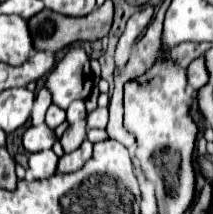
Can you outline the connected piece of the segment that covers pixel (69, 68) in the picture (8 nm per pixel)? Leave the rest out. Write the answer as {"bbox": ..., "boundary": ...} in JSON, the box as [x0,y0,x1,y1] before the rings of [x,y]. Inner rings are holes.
{"bbox":[46,48,92,110],"boundary":[[[70,48],[46,76],[46,88],[52,92],[52,102],[62,110],[66,110],[72,100],[88,98],[92,92],[92,74],[86,52],[82,48]]]}

